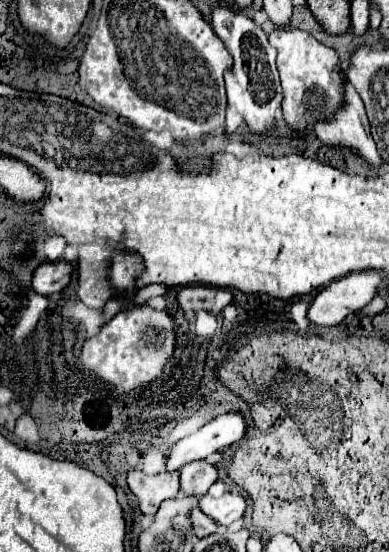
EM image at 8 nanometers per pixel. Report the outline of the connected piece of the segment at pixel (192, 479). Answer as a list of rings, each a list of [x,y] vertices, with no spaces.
[[[203,460],[191,462],[181,468],[181,494],[185,496],[203,496],[217,480],[217,468]]]

